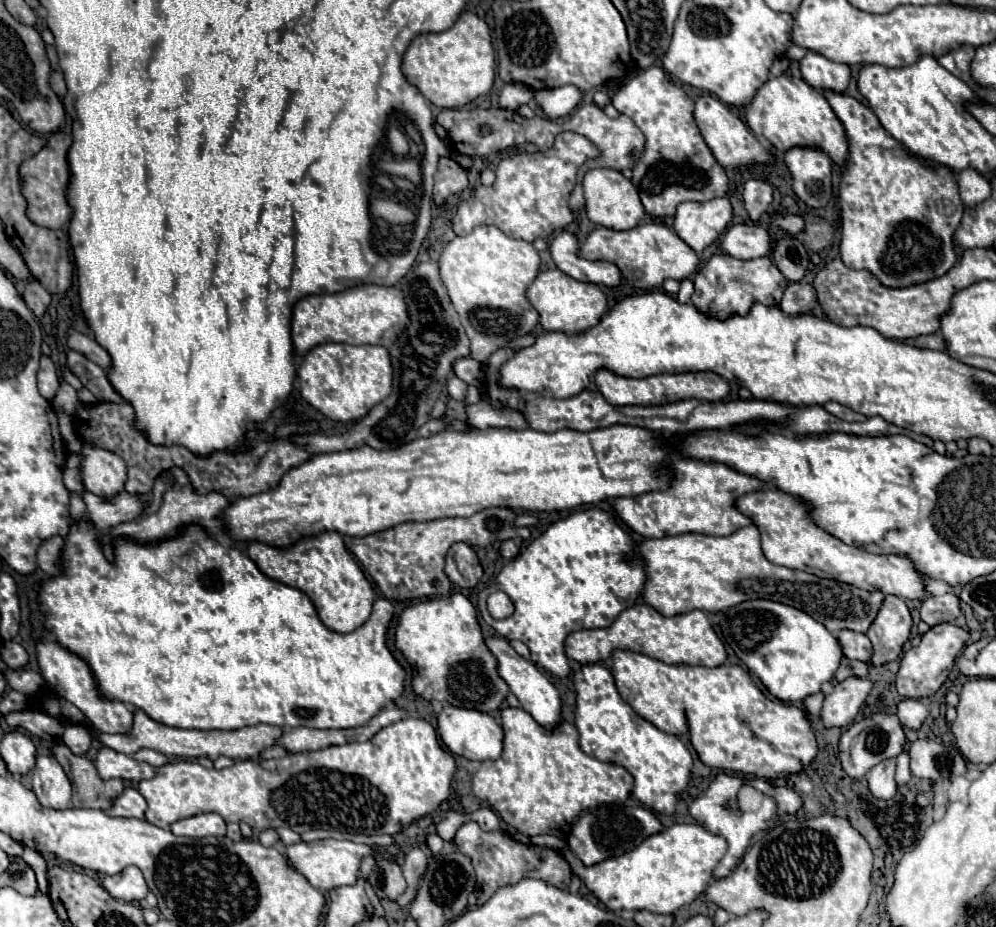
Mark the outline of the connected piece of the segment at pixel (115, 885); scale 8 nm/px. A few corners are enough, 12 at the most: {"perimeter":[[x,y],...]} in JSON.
{"perimeter":[[127,867],[105,877],[111,897],[141,901],[149,893],[143,873]]}

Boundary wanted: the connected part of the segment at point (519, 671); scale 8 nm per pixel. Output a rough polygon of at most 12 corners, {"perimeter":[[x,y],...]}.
{"perimeter":[[487,635],[499,675],[521,707],[547,729],[561,721],[561,699],[507,639]]}

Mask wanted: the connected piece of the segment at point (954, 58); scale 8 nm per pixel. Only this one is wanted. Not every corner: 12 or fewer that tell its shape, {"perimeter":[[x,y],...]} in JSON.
{"perimeter":[[961,47],[939,57],[949,73],[977,91],[969,73],[975,49]]}

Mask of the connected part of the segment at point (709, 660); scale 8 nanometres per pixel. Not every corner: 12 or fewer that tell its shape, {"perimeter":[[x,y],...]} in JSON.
{"perimeter":[[647,603],[611,627],[573,631],[579,663],[615,649],[663,663],[723,665],[727,651],[703,611],[663,617]]}

